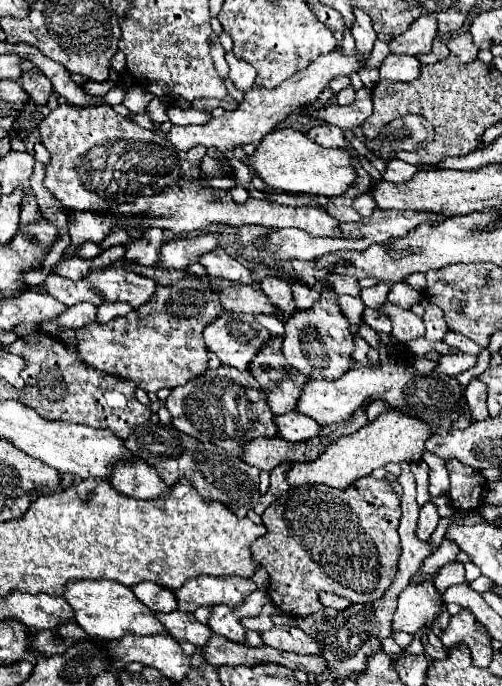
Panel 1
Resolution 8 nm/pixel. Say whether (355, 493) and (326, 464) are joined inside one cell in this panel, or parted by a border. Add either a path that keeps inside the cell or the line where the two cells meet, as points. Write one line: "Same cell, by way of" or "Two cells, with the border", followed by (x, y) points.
Two cells, with the border (290, 488), (306, 484), (324, 483), (329, 487), (343, 490), (348, 488), (352, 482), (371, 475)

